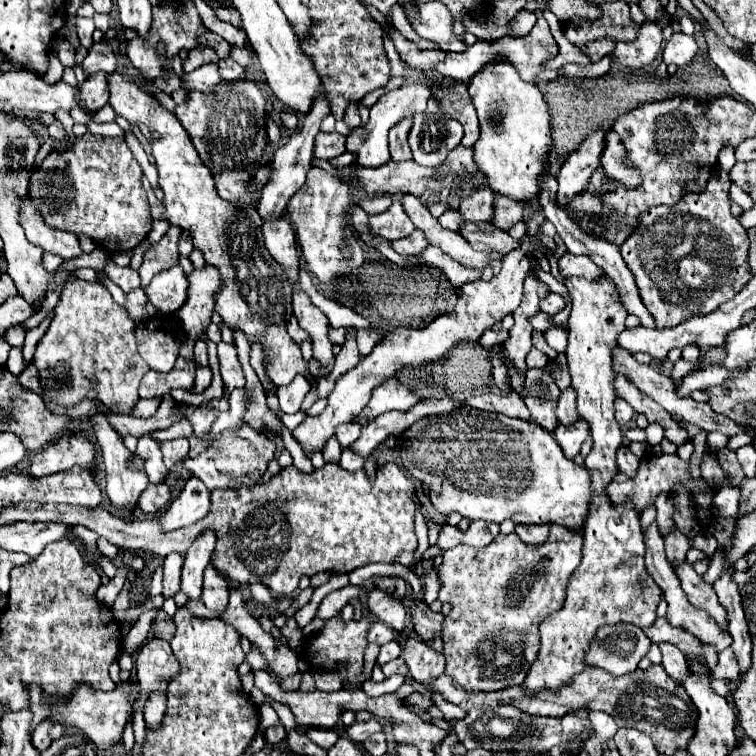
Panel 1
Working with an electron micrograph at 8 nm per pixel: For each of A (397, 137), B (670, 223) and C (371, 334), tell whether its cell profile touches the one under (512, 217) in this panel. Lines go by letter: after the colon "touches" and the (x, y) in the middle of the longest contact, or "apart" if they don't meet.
A: apart
B: apart
C: apart

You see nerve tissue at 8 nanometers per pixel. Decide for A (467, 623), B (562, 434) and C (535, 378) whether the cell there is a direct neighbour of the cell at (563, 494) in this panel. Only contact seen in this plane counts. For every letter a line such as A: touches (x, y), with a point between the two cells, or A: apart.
A: touches (566, 526)
B: touches (560, 448)
C: touches (540, 425)

